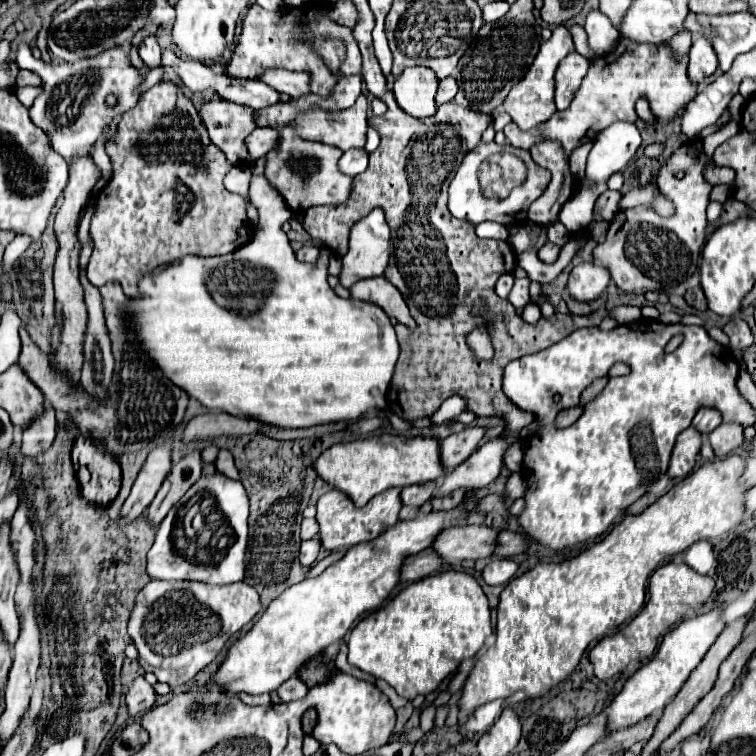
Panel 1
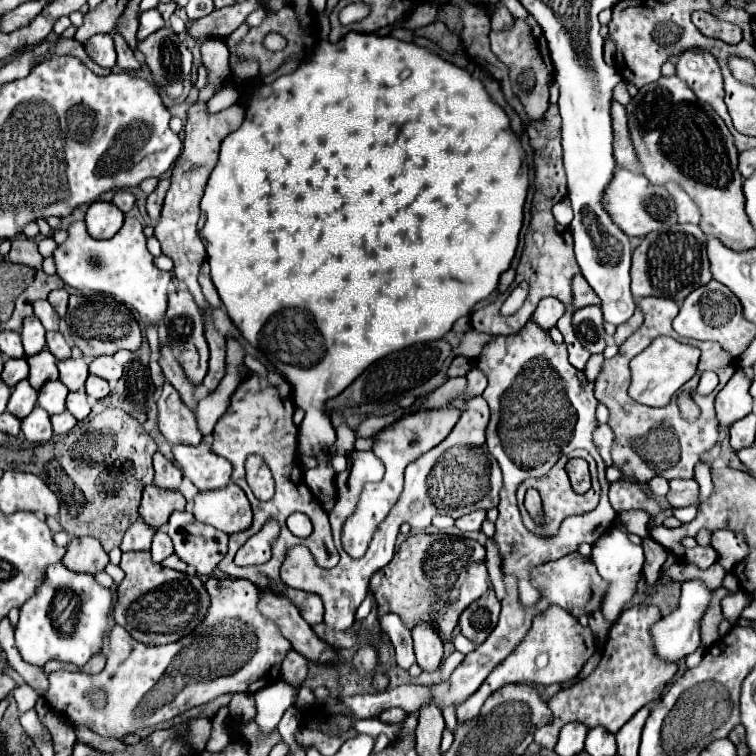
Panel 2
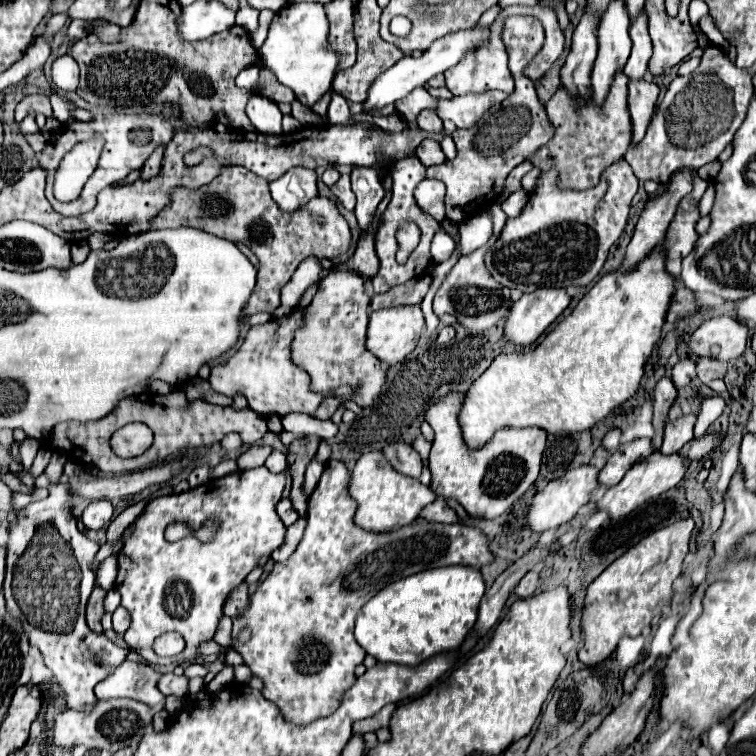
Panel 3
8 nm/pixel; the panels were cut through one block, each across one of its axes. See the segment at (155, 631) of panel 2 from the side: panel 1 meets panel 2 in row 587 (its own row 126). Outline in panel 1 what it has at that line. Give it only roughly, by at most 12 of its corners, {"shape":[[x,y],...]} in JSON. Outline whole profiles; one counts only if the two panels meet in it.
{"shape":[[158,82],[106,144],[88,280],[250,242],[232,164]]}

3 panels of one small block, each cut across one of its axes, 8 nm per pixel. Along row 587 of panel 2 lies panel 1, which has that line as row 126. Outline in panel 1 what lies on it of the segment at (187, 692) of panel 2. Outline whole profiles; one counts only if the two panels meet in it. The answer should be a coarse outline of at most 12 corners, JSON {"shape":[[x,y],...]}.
{"shape":[[208,100],[200,116],[234,166],[252,166],[244,138],[254,109]]}

